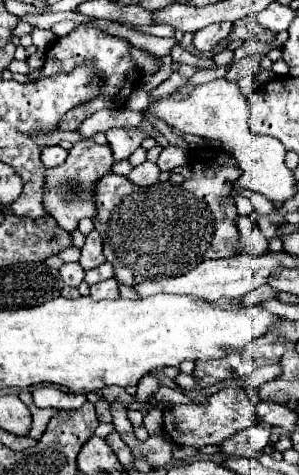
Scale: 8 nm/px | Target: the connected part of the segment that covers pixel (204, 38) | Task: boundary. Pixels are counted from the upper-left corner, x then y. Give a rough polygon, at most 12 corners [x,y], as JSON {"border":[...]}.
{"border":[[212,23],[194,35],[200,53],[212,51],[232,31],[232,23]]}

